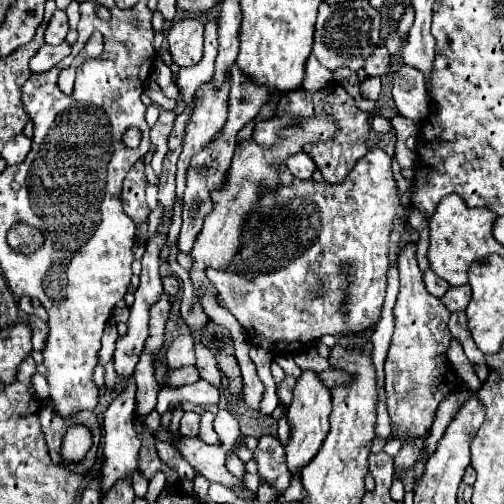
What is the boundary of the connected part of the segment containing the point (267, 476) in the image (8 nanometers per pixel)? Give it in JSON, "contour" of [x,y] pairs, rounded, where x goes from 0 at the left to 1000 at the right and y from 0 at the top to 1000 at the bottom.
{"contour":[[[520,865],[504,907],[512,915],[516,946],[563,978],[579,946],[567,921],[565,887],[544,867]]]}

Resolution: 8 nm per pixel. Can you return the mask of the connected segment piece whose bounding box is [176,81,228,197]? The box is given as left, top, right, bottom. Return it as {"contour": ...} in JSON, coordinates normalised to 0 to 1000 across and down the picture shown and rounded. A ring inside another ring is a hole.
{"contour":[[[452,161],[433,181],[421,181],[417,165],[405,165],[385,188],[389,224],[373,244],[373,264],[365,272],[365,296],[353,315],[349,343],[349,387],[361,391],[369,375],[369,339],[385,304],[401,300],[444,252],[452,236]]]}

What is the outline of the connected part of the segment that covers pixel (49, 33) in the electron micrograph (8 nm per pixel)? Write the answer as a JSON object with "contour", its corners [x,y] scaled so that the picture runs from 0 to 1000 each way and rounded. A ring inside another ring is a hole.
{"contour":[[[111,18],[99,46],[95,46],[95,58],[91,58],[91,85],[95,89],[111,89],[111,85],[123,85],[127,73],[131,73],[131,62],[135,62],[135,34],[123,18]]]}

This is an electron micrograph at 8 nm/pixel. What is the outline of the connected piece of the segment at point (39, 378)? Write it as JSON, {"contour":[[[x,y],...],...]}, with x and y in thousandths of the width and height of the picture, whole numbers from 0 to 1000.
{"contour":[[[71,742],[65,748],[63,762],[71,776],[71,788],[77,794],[91,796],[97,792],[97,764],[87,746]]]}

